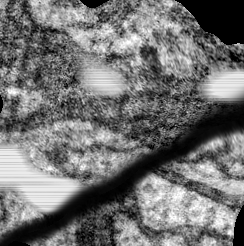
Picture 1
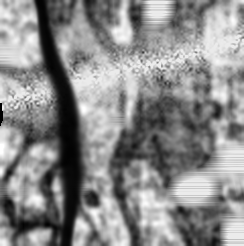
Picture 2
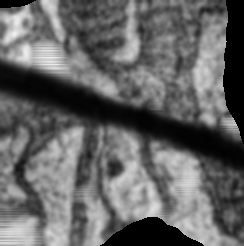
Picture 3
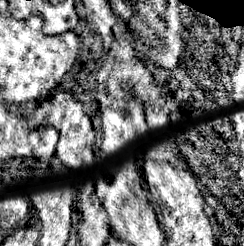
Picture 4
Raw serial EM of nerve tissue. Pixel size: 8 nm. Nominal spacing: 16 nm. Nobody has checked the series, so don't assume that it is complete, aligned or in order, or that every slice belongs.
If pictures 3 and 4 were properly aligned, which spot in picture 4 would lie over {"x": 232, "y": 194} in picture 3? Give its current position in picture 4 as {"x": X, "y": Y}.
{"x": 230, "y": 220}

